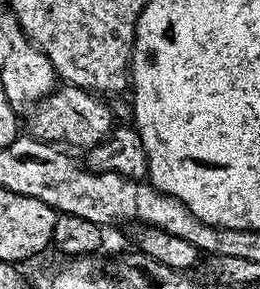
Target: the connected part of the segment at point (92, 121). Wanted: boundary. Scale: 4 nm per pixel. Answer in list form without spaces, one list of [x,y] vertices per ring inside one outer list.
[[[63,83],[61,86],[55,87],[45,100],[34,105],[28,117],[29,135],[33,136],[35,140],[44,140],[55,146],[71,144],[71,146],[66,146],[71,149],[92,149],[103,143],[111,135],[116,124],[109,106],[102,100],[105,99],[101,95],[88,92],[85,88]]]

